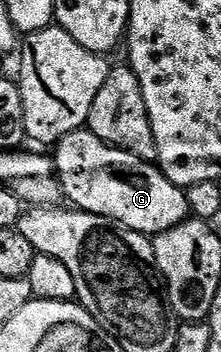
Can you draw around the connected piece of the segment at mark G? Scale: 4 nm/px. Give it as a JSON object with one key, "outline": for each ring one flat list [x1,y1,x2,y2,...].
{"outline":[[86,128,62,137,54,146,53,160,64,198,76,209,108,217,118,225,148,235,164,233,188,220,186,192,169,183,158,164,142,161,129,155,129,151,106,145]]}

